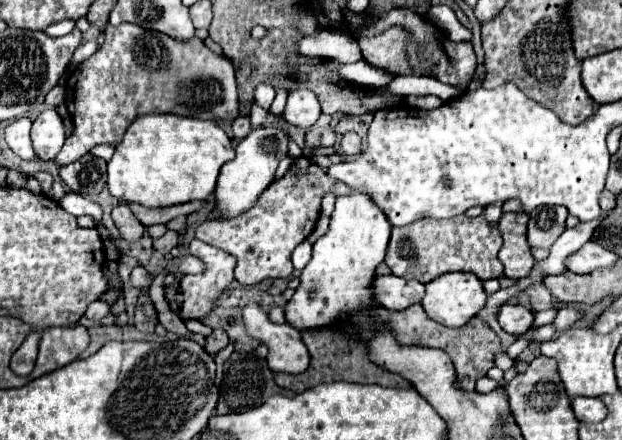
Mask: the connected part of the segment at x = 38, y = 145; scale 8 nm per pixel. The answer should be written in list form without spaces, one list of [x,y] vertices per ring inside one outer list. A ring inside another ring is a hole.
[[[54,108],[44,110],[38,120],[32,124],[32,146],[40,160],[54,160],[58,150],[66,140],[66,130],[62,118]]]

